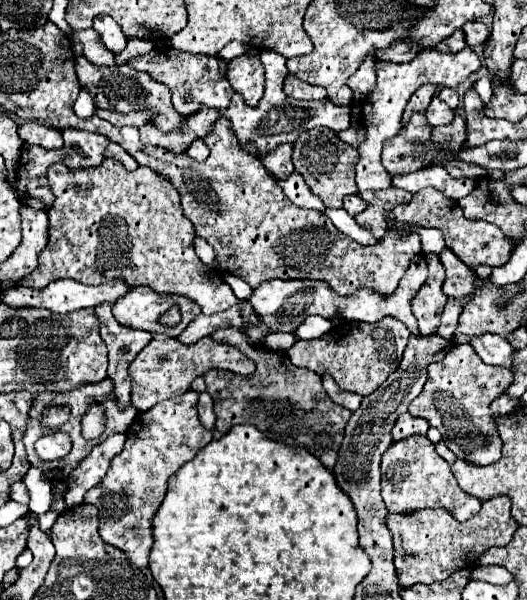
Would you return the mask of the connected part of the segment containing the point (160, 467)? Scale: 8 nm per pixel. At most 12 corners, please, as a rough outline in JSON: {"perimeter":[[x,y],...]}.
{"perimeter":[[188,390],[138,414],[84,496],[148,566],[166,480],[214,438]]}

